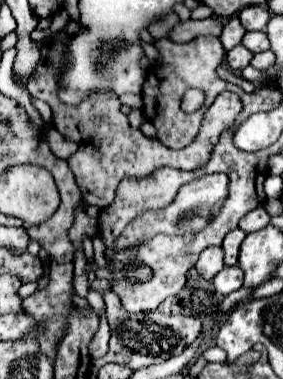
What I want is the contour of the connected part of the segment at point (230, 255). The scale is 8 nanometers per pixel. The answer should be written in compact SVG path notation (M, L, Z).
M234 229L234 231L230 231L230 233L226 235L226 239L224 239L224 243L222 243L222 249L224 249L224 253L226 253L226 257L224 257L224 263L226 263L226 265L236 265L236 263L238 263L240 245L242 245L244 237L246 237L246 233L242 233L242 229Z

